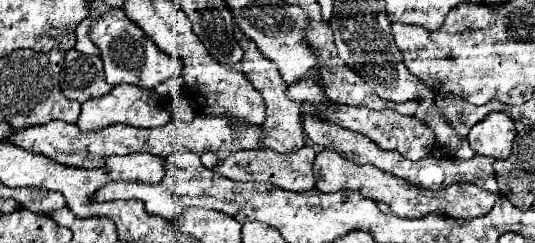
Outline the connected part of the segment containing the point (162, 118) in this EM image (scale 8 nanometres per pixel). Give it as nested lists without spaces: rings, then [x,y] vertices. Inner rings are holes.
[[[119,84],[115,86],[109,94],[101,98],[93,98],[81,106],[81,118],[77,126],[81,130],[101,130],[105,126],[113,124],[129,124],[135,128],[157,128],[167,124],[169,120],[169,98],[155,94],[153,90],[129,86],[129,84]]]

